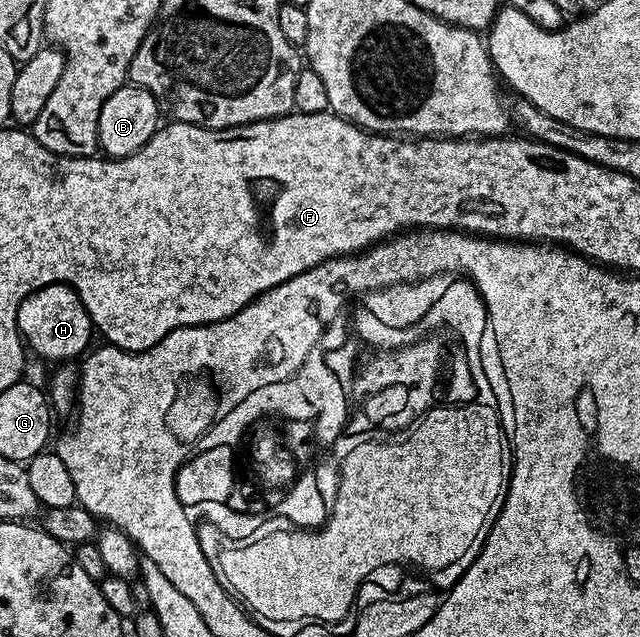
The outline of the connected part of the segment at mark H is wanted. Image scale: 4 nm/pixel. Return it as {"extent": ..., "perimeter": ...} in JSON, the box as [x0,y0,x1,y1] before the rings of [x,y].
{"extent":[17,282,93,364],"perimeter":[[[61,282],[35,290],[25,300],[21,300],[17,324],[25,346],[28,346],[37,357],[44,358],[47,362],[55,362],[54,364],[62,363],[64,360],[75,360],[71,359],[75,357],[78,359],[92,345],[90,342],[93,327],[89,312],[85,304],[81,304],[75,289]]]}

